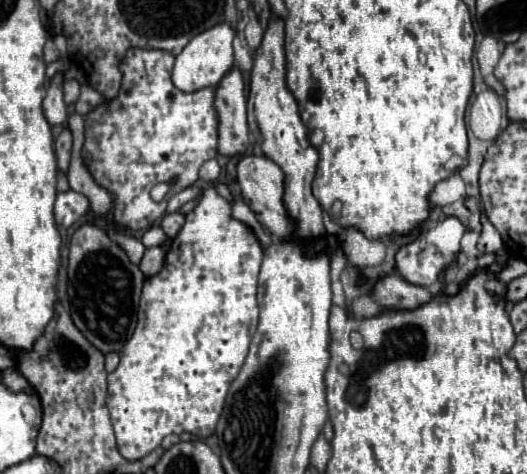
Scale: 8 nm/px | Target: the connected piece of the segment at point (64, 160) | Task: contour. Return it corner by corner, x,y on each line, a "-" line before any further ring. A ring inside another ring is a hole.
64,128
60,132
60,136
54,142
54,150
56,150
56,160
58,160
58,168
62,172
68,170
70,164
70,148
72,148
72,132
70,128

